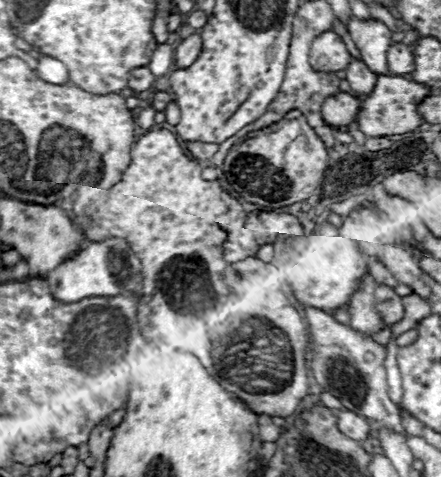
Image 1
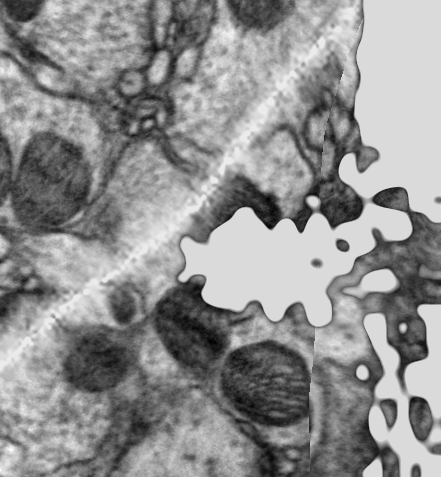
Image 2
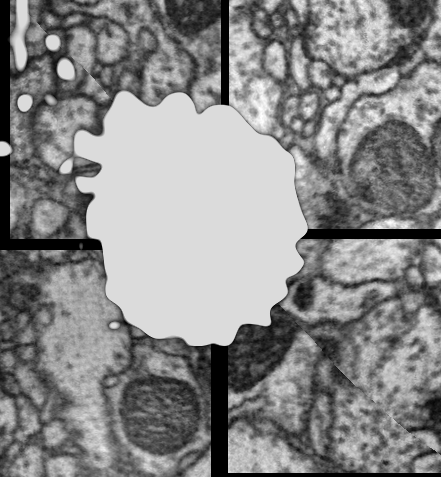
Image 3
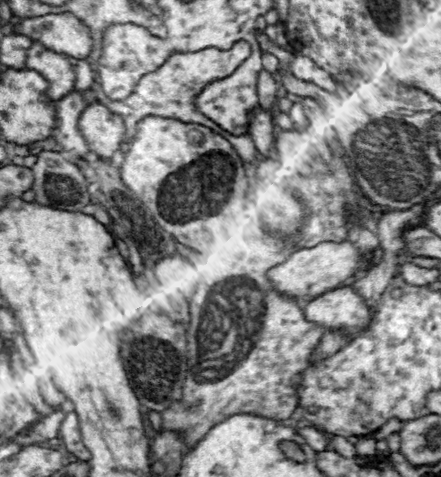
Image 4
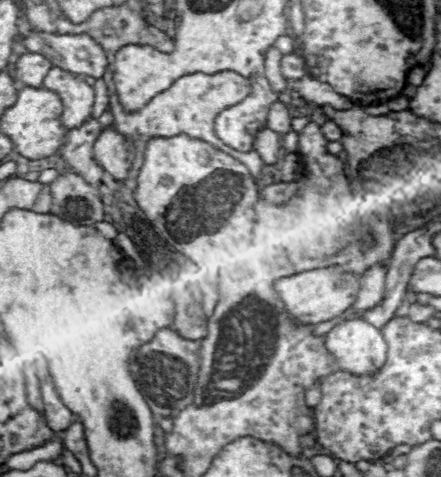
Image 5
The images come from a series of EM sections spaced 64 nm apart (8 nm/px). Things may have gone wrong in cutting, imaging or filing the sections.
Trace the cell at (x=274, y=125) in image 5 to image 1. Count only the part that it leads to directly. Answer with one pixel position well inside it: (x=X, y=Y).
(x=185, y=53)

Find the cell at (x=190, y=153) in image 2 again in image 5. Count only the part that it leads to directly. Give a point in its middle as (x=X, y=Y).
(x=267, y=144)

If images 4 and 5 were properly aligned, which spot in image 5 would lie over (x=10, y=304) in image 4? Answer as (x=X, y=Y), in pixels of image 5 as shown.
(x=10, y=325)

